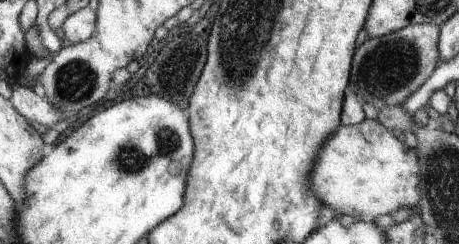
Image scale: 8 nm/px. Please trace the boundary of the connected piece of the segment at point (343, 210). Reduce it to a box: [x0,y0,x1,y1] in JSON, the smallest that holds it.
[310,118,421,219]

